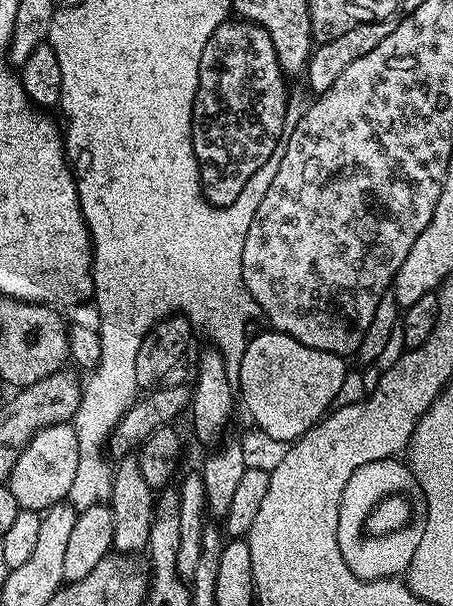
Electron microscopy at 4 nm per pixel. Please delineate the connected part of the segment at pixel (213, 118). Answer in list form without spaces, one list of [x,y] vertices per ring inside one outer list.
[[[228,21],[213,29],[213,37],[209,37],[205,53],[201,53],[199,88],[191,110],[191,144],[199,162],[199,181],[203,184],[203,195],[213,206],[234,208],[243,188],[280,150],[287,127],[287,82],[288,76],[277,59],[277,49],[273,49],[273,41],[264,27],[246,21]]]

